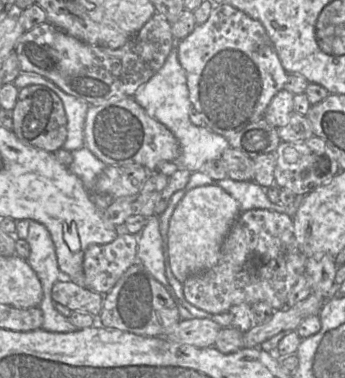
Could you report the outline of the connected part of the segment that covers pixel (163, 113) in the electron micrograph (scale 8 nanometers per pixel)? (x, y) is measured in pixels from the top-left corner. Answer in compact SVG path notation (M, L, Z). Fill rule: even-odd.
M175 39L173 47L164 65L145 84L135 92L134 100L147 112L149 116L165 125L176 137L180 145L180 155L175 162L179 168L189 172L202 169L203 165L213 159L221 158L229 146L226 138L209 130L205 126L195 126L189 119L192 103L189 99L186 72L178 59L178 47Z

